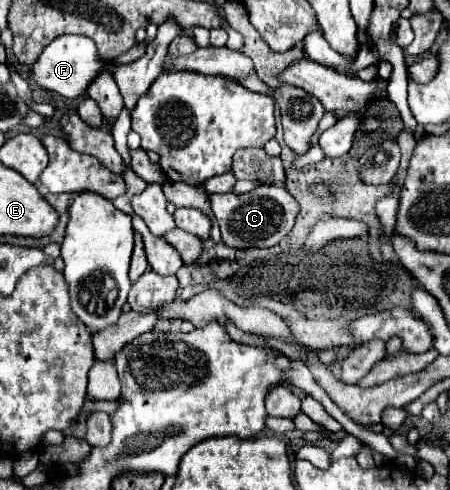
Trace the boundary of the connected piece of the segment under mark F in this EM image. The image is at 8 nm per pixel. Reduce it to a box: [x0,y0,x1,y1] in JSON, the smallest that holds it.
[32,36,122,98]

